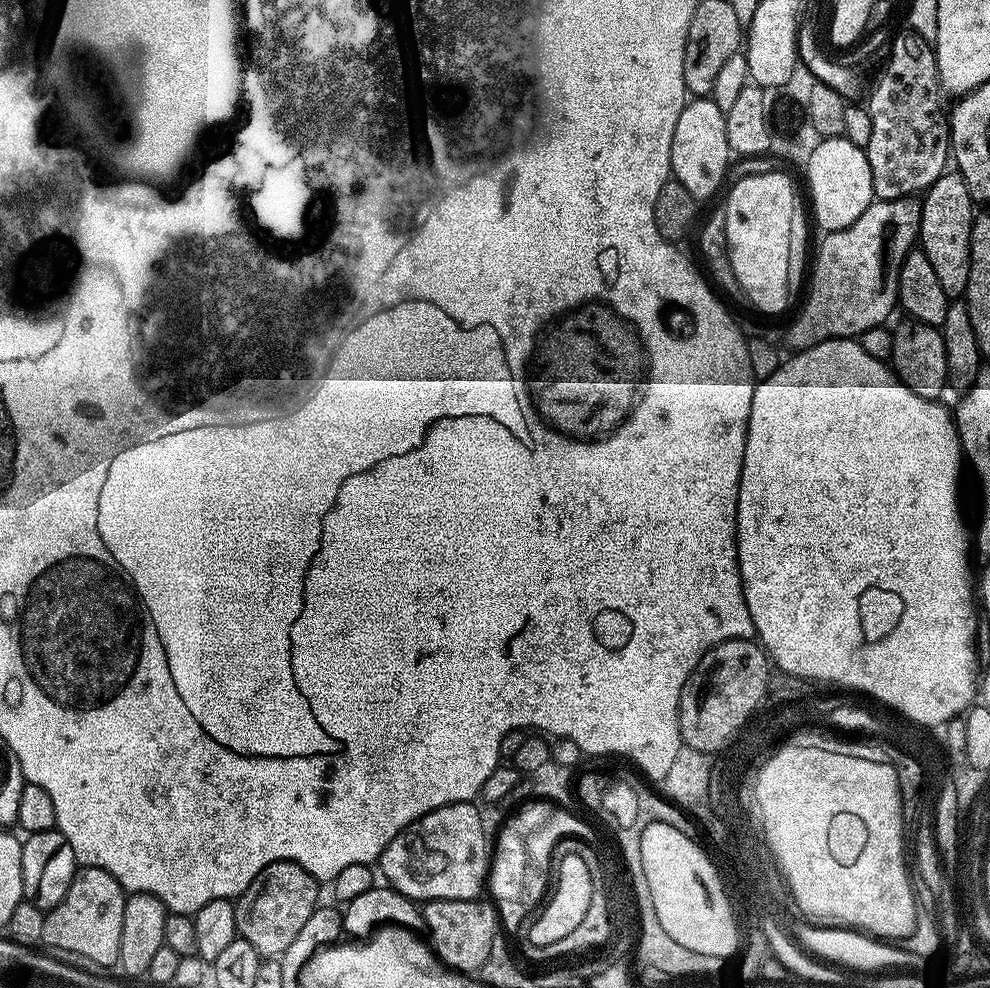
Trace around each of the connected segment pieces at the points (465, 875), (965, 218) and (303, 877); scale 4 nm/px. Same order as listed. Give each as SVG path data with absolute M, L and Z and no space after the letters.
M469 802L467 804L447 804L441 808L436 808L430 814L426 814L420 820L415 820L409 828L402 830L398 834L398 838L394 838L394 842L390 842L386 846L386 850L380 855L378 861L378 872L385 876L387 887L393 888L396 892L401 892L406 898L415 900L417 902L427 902L429 900L474 900L481 895L480 891L485 891L486 877L490 872L490 840L484 837L484 820L480 817L480 812L476 809L475 803Z
M945 174L939 176L932 187L927 189L924 198L924 204L922 203L920 208L918 229L919 243L921 245L924 243L923 255L927 256L932 264L934 274L946 296L963 297L968 287L968 271L970 270L974 197L959 174Z
M289 860L266 866L235 901L239 939L250 942L261 958L279 958L321 903L321 885L309 872Z

